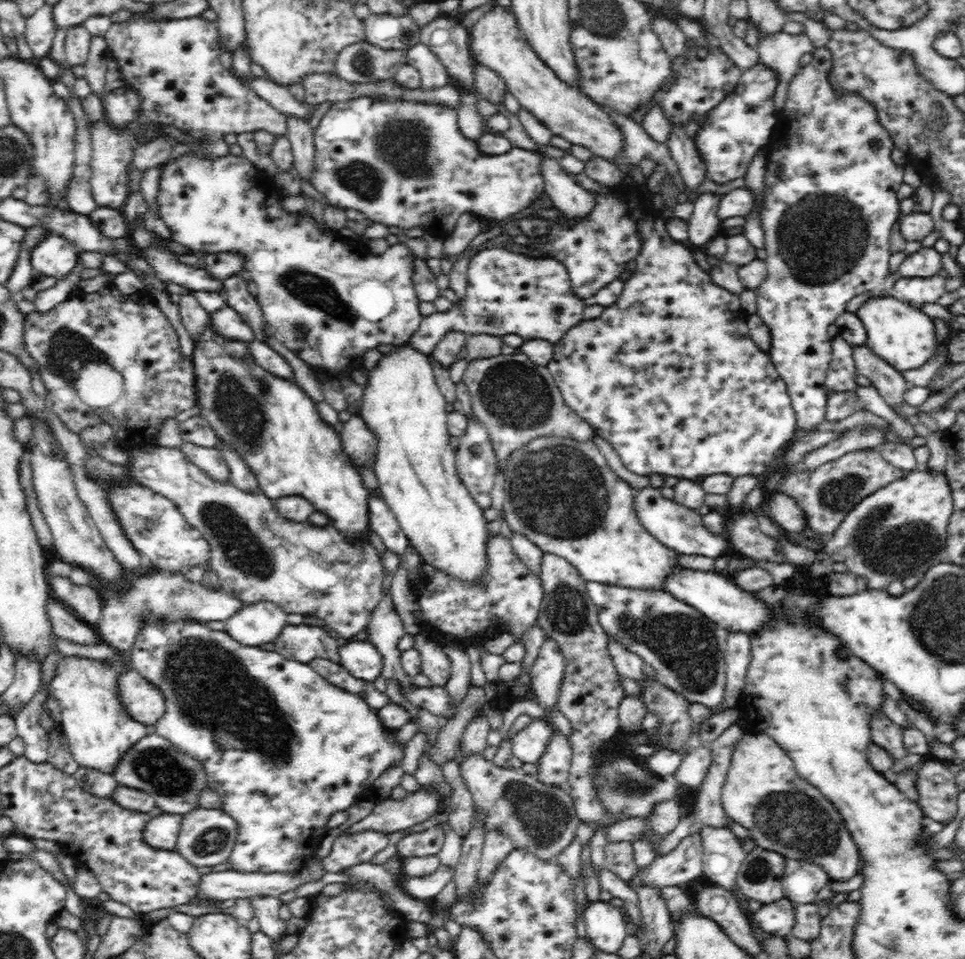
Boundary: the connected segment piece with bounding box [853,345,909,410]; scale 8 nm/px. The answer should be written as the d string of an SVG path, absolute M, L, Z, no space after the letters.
M865 345L854 346L853 359L857 374L866 376L872 383L871 386L876 388L893 410L905 402L904 392L909 389L909 383L890 363Z

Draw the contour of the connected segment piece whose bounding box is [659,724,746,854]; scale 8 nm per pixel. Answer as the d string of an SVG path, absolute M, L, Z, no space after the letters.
M734 724L730 728L727 728L725 732L711 744L710 749L713 759L710 763L706 778L702 781L701 787L694 793L695 801L692 810L688 814L684 814L680 819L678 826L676 826L672 832L664 835L664 838L662 838L662 844L660 844L659 854L670 853L671 850L674 850L675 846L678 846L678 843L683 838L697 836L700 832L700 828L704 828L704 826L712 826L715 830L718 828L728 828L729 816L725 813L721 801L722 786L724 782L726 782L727 772L730 768L732 746L742 738L745 732L746 730L741 726Z

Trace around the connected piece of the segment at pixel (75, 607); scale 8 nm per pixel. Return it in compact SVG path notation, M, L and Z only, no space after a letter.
M49 576L51 595L66 606L79 620L94 626L101 615L102 601L92 585L76 585L69 578Z

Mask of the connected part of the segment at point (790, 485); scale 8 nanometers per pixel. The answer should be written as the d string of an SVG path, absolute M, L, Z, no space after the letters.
M860 449L844 453L842 457L822 464L820 469L792 474L782 480L778 492L787 494L799 505L805 515L806 526L812 532L828 537L864 497L907 474L908 472L890 464L878 449Z

